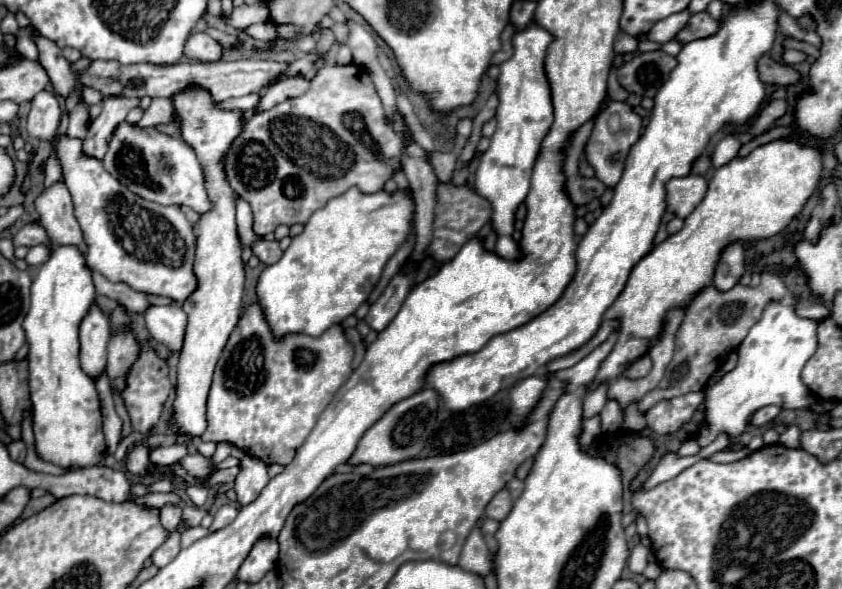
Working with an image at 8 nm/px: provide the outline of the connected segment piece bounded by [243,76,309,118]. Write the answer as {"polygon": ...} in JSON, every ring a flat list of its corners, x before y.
{"polygon":[[301,76,283,80,283,82,277,82,277,86,273,86,273,88,261,98,261,102,259,102,255,108,243,112,243,118,249,118,253,112,271,110,273,106,277,106,277,104,281,104,281,102,285,102,285,100,289,100,289,98,301,96,301,94,307,92,307,88,309,88,309,82,307,82,305,78,301,78]]}

